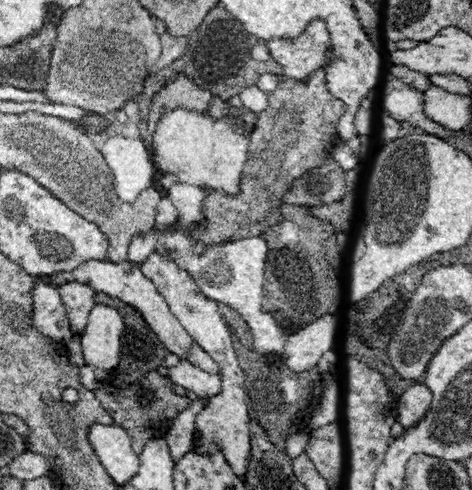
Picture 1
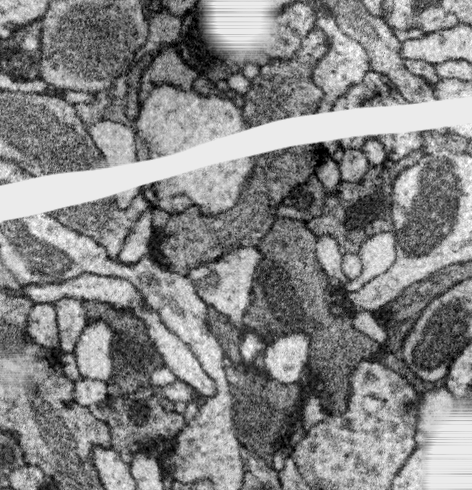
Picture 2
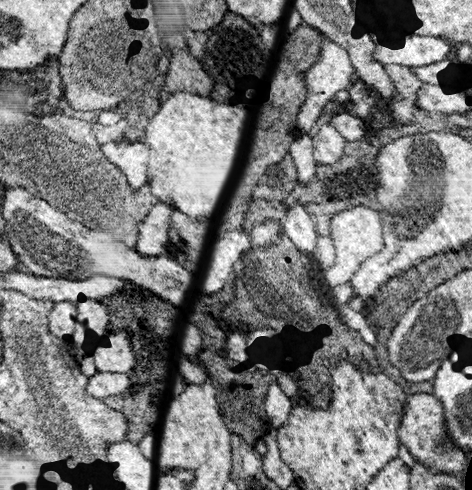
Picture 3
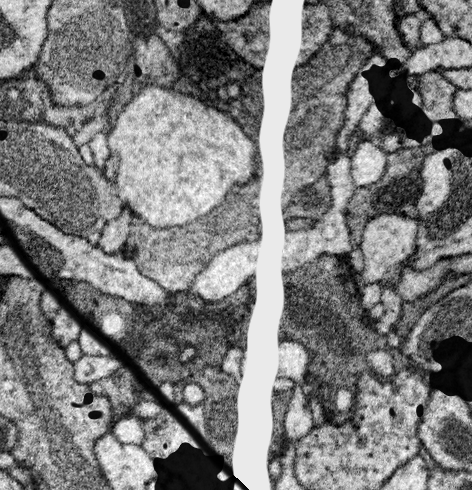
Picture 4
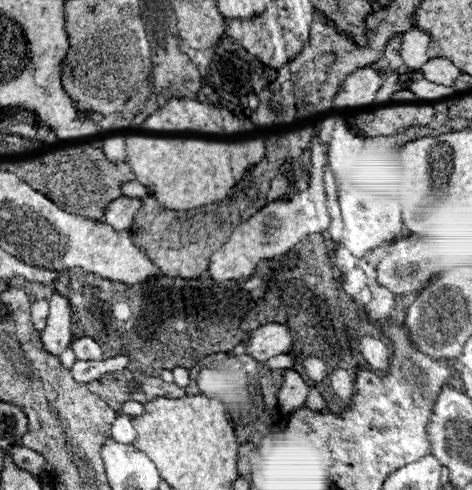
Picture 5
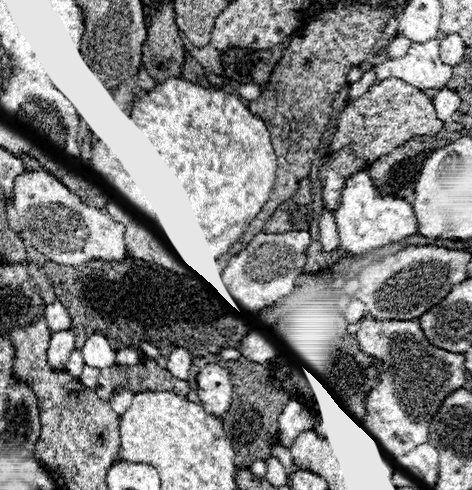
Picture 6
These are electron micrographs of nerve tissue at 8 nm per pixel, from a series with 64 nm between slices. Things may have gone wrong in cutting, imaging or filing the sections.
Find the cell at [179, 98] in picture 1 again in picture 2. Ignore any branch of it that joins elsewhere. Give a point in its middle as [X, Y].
[168, 66]

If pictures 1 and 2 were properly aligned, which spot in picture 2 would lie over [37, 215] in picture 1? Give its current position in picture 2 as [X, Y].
[33, 230]

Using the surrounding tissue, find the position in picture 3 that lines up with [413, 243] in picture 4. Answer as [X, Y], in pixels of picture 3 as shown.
[385, 235]

